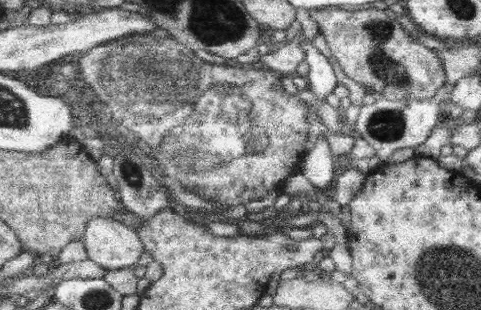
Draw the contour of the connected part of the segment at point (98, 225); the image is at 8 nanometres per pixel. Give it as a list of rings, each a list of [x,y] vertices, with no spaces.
[[[92,219],[83,239],[90,259],[108,270],[134,268],[147,250],[139,232],[116,219]]]

